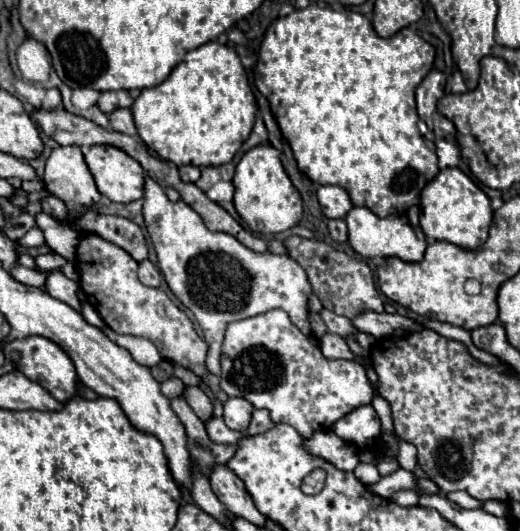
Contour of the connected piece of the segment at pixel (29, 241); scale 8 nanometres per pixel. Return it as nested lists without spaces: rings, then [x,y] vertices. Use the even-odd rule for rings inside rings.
[[[34,226],[34,228],[32,228],[32,230],[28,230],[28,234],[20,240],[20,244],[22,244],[24,248],[38,248],[38,246],[46,244],[46,240],[44,240],[42,230],[40,230],[38,226]]]

